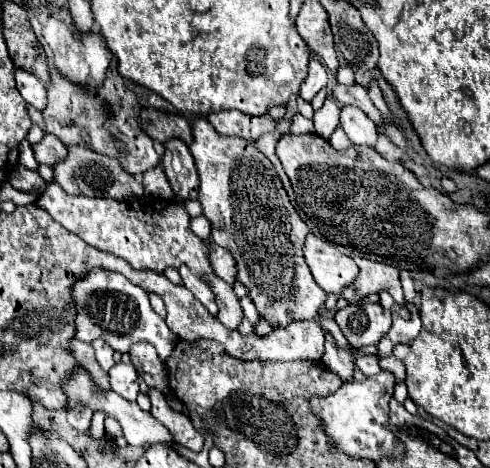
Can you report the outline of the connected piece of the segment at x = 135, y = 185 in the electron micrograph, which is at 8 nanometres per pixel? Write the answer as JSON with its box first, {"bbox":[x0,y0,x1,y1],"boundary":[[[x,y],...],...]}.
{"bbox":[54,147,142,201],"boundary":[[[68,147],[68,157],[54,165],[56,175],[54,181],[70,195],[86,195],[86,197],[112,197],[118,201],[132,201],[142,197],[142,183],[138,183],[130,173],[114,161],[114,157],[106,157],[102,153],[96,153],[88,147]]]}

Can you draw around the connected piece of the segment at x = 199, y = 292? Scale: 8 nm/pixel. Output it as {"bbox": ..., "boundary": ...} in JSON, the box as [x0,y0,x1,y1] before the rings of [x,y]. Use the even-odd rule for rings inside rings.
{"bbox":[178,265,218,315],"boundary":[[[182,265],[178,271],[180,271],[182,279],[184,279],[184,287],[192,291],[192,295],[208,309],[210,315],[216,315],[216,313],[218,313],[218,307],[216,307],[216,299],[214,299],[214,293],[210,291],[210,287],[208,287],[204,281],[200,281],[198,277],[194,277],[194,275],[188,271],[186,265]]]}

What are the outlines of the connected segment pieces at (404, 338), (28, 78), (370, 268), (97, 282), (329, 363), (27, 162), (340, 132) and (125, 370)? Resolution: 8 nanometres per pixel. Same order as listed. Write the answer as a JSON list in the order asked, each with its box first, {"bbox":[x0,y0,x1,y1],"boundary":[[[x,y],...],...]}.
[{"bbox":[378,305,420,355],"boundary":[[[408,305],[410,313],[412,313],[412,319],[410,321],[404,321],[404,319],[398,319],[394,317],[394,323],[392,323],[392,329],[382,337],[382,341],[378,343],[378,351],[380,355],[392,355],[392,349],[398,345],[398,343],[410,343],[418,337],[420,333],[420,313],[416,309],[416,305]]]},{"bbox":[16,69,46,111],"boundary":[[[16,69],[16,83],[18,83],[18,91],[22,95],[22,99],[36,107],[38,111],[46,109],[46,87],[28,71],[24,69]]]},{"bbox":[338,257,404,305],"boundary":[[[356,257],[356,263],[360,267],[358,279],[350,287],[346,287],[346,291],[342,291],[338,297],[344,297],[348,303],[356,303],[358,299],[362,299],[370,293],[388,291],[396,303],[400,303],[400,305],[404,303],[400,279],[398,279],[398,269],[384,265],[384,263],[368,261],[362,257]]]},{"bbox":[72,269,178,361],"boundary":[[[96,269],[74,285],[72,295],[76,299],[76,337],[80,341],[92,343],[94,339],[102,337],[114,351],[120,353],[126,353],[134,341],[148,341],[156,348],[162,361],[170,357],[178,337],[174,337],[174,333],[170,337],[166,321],[150,307],[148,293],[142,287],[130,283],[124,275]]]},{"bbox":[322,331,354,383],"boundary":[[[324,331],[324,337],[326,337],[326,343],[324,343],[326,353],[322,357],[324,365],[328,369],[332,369],[344,383],[354,381],[354,359],[352,359],[352,355],[346,349],[340,349],[328,331]]]},{"bbox":[20,139,38,171],"boundary":[[[26,139],[20,143],[20,165],[38,171],[38,161],[34,157],[34,149],[32,149],[32,145]]]},{"bbox":[330,129,354,151],"boundary":[[[336,129],[334,131],[334,135],[330,137],[330,145],[334,147],[334,149],[338,149],[338,151],[344,151],[344,149],[348,149],[348,147],[352,147],[354,143],[346,137],[346,133],[344,133],[344,129]]]},{"bbox":[108,363,138,401],"boundary":[[[116,363],[108,373],[110,373],[112,391],[116,391],[118,395],[122,395],[128,401],[136,401],[136,397],[138,397],[138,371],[134,369],[134,365]]]}]

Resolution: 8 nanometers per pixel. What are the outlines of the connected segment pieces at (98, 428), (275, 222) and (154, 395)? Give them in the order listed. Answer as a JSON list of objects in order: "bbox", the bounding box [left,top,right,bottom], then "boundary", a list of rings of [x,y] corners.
[{"bbox":[90,411,106,439],"boundary":[[[96,411],[96,413],[94,413],[94,417],[92,417],[92,427],[90,427],[90,435],[92,435],[94,439],[102,439],[104,419],[106,419],[106,413],[102,413],[102,411]]]},{"bbox":[188,117,326,329],"boundary":[[[206,117],[192,119],[192,143],[188,145],[188,149],[198,169],[198,201],[204,207],[204,217],[212,223],[212,241],[234,255],[238,263],[238,281],[248,287],[248,295],[256,303],[262,319],[270,321],[274,329],[286,327],[294,317],[314,319],[318,315],[318,309],[326,301],[326,293],[318,287],[302,257],[308,225],[292,207],[286,189],[276,175],[274,165],[270,165],[268,157],[260,153],[252,141],[240,137],[224,137],[216,133],[216,129],[210,125],[210,121],[206,121]]]},{"bbox":[150,389,204,451],"boundary":[[[150,389],[150,401],[152,401],[150,413],[174,435],[174,441],[178,445],[188,447],[192,451],[200,451],[204,447],[204,437],[194,429],[192,421],[184,413],[174,411],[166,403],[164,393],[160,393],[158,389]]]}]

